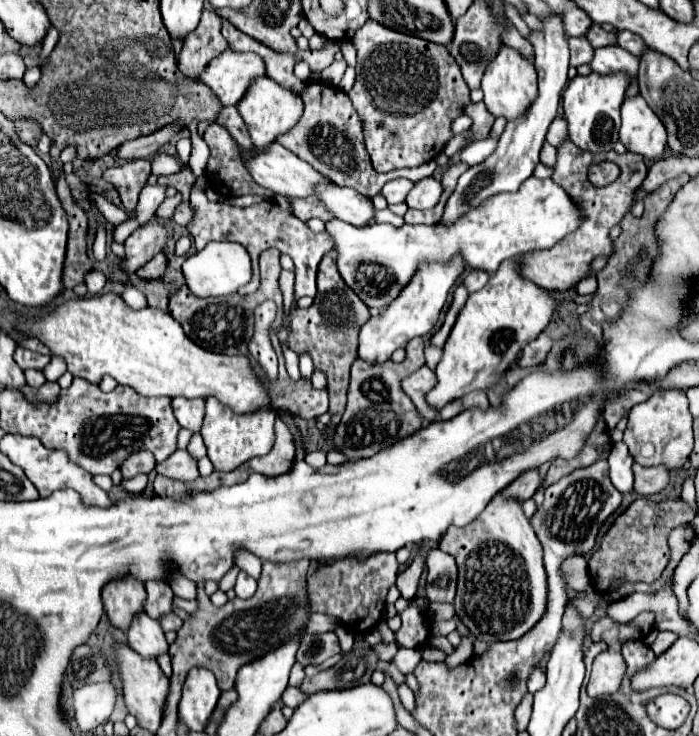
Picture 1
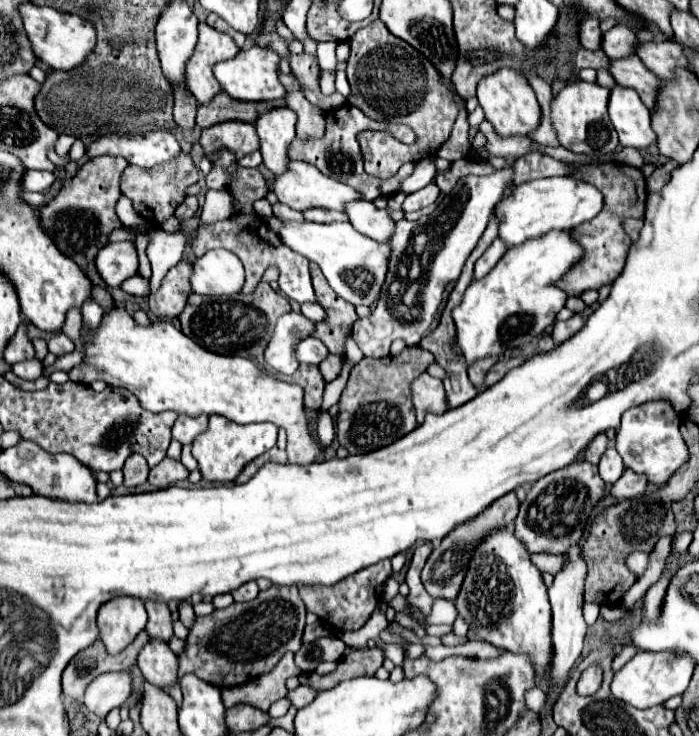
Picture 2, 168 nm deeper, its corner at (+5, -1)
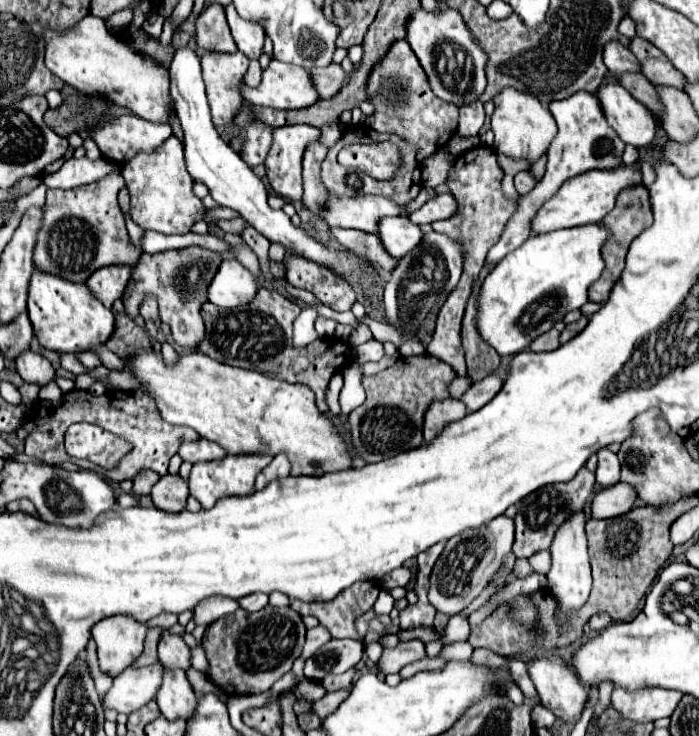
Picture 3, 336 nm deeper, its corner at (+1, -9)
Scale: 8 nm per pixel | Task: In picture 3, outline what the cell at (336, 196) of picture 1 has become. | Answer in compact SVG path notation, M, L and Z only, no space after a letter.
M384 217L378 223L378 233L376 233L394 259L404 257L410 253L422 239L422 231L418 225L414 225L408 217Z

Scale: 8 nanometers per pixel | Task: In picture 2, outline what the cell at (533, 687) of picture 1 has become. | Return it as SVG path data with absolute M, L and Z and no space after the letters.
M534 687L534 689L530 689L530 691L526 693L526 705L528 705L528 709L534 711L536 715L540 713L544 701L546 701L546 693L544 693L542 689L538 689L538 687Z

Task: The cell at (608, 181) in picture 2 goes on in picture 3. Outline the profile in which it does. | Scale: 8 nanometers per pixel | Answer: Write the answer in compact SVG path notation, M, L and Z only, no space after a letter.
M634 185L634 187L626 187L624 191L620 191L616 197L616 207L604 217L604 221L600 225L610 231L610 237L606 239L606 243L602 247L602 259L604 259L606 267L604 267L600 279L596 279L596 283L592 283L592 287L588 289L588 301L594 301L594 303L606 303L608 301L610 291L612 291L616 279L620 277L620 271L624 269L624 257L628 253L630 243L646 227L652 225L652 207L650 207L648 189L644 185Z

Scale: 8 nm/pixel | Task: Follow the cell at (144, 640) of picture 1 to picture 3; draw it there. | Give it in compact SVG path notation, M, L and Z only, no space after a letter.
M164 671L156 703L166 719L188 719L196 707L196 695L184 671Z

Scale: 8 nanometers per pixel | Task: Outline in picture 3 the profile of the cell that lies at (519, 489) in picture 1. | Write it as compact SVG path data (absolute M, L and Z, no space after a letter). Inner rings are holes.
M500 515L500 519L492 519L492 523L480 529L464 531L462 535L452 537L446 543L430 575L430 591L428 591L430 603L446 615L460 613L482 593L482 589L490 583L494 573L502 567L504 557L512 551L512 543L514 543L514 519L506 515ZM460 583L462 583L462 591L460 591Z

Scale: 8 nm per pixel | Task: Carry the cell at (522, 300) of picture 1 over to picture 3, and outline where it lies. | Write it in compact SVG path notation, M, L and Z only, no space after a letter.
M600 225L530 235L520 249L506 255L482 281L476 315L482 339L500 355L516 355L528 349L536 337L550 331L556 319L580 309L588 301L588 287L604 269L600 249L606 237L608 231Z

